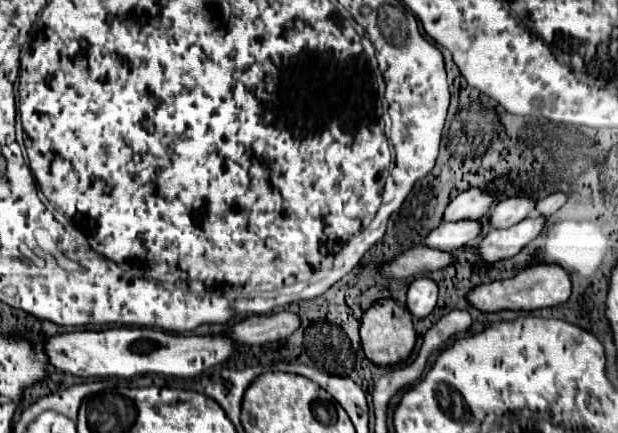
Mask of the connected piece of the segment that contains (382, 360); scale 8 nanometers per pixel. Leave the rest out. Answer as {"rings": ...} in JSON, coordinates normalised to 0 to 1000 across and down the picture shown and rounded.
{"rings":[[[613,695],[607,709],[600,709],[584,741],[584,788],[587,788],[587,811],[594,820],[594,829],[613,848],[626,848],[626,843],[642,843],[646,834],[655,834],[668,801],[672,801],[672,764],[668,764],[668,746],[665,746],[665,727],[659,723],[655,709],[649,709],[639,695]]]}

